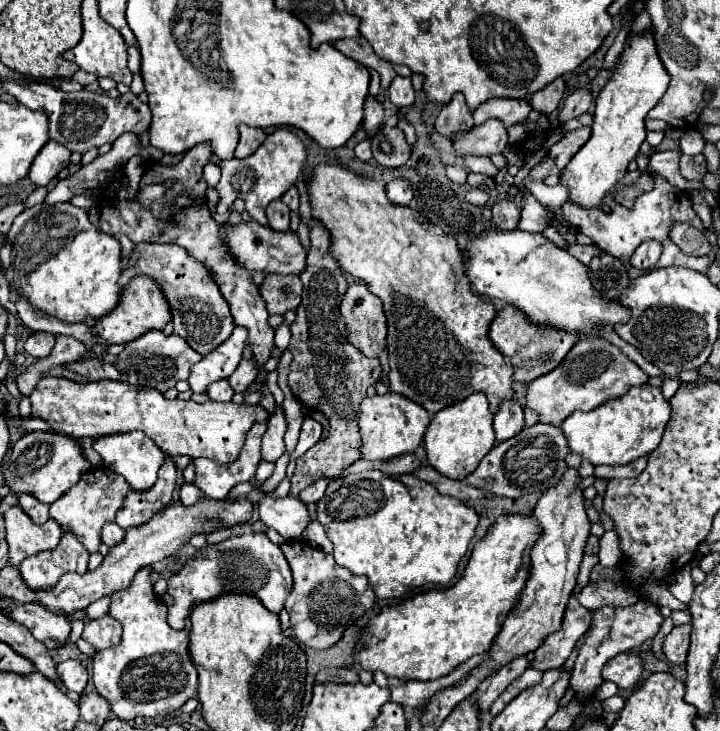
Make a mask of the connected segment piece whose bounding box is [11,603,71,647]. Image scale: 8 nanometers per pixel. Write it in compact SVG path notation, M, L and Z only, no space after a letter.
M39 603L15 605L15 609L11 611L11 617L17 623L25 625L37 641L53 639L63 647L71 633L71 623L67 621L65 615L45 611L45 607L41 607Z

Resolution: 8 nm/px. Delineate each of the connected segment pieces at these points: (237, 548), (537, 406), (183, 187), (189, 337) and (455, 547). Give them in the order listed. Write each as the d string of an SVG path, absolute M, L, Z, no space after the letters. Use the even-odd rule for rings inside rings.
M245 533L233 535L217 545L207 545L199 553L195 553L177 573L167 579L167 593L173 603L169 605L167 623L173 629L185 629L187 617L191 609L199 603L207 603L217 599L217 595L239 593L253 595L261 599L265 609L271 613L279 613L285 603L285 595L289 595L289 587L293 583L289 565L285 555L279 551L279 545L271 543L265 533Z
M579 337L575 347L569 351L567 359L563 359L557 369L529 383L527 407L539 413L541 423L561 425L561 421L569 417L573 411L595 409L613 397L625 395L635 385L645 385L647 381L649 375L643 373L627 355L623 355L609 341L599 337L589 339ZM569 365L571 365L571 377L569 377Z
M201 143L193 147L193 151L187 151L175 167L163 167L159 163L153 163L145 171L141 185L167 181L169 183L167 203L171 203L173 197L181 193L189 193L191 197L205 197L207 181L203 177L203 167L209 163L209 157L211 157L209 143Z
M137 243L129 257L129 267L137 275L151 277L161 287L161 293L169 303L173 333L183 337L197 353L211 353L233 333L233 317L223 295L217 291L217 283L213 283L205 265L197 263L185 249L177 245Z
M363 471L345 475L327 485L325 495L317 501L317 521L335 545L335 561L355 575L367 575L379 599L393 599L413 587L447 585L455 577L461 557L467 553L479 515L473 507L455 497L443 497L435 487L419 483L413 475L393 479L381 471Z

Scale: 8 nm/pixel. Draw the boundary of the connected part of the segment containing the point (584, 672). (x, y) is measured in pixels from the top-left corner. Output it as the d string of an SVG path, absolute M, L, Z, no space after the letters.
M639 599L639 603L625 607L625 609L615 609L615 607L601 607L593 611L593 621L591 629L587 633L587 639L583 647L579 649L573 673L571 673L571 683L569 687L573 689L573 697L579 699L583 695L591 695L597 691L597 687L603 683L601 679L601 667L605 661L613 659L619 653L627 653L633 649L639 649L647 639L653 639L655 633L659 631L663 623L663 617L659 613L659 605Z

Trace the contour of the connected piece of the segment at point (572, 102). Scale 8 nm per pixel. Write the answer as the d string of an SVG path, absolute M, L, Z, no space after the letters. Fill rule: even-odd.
M581 87L581 89L571 91L571 95L565 99L565 103L563 103L563 107L561 107L561 123L569 121L569 119L573 119L573 117L583 115L583 113L589 109L591 99L593 99L593 97L591 97L591 93L589 93L587 87Z

